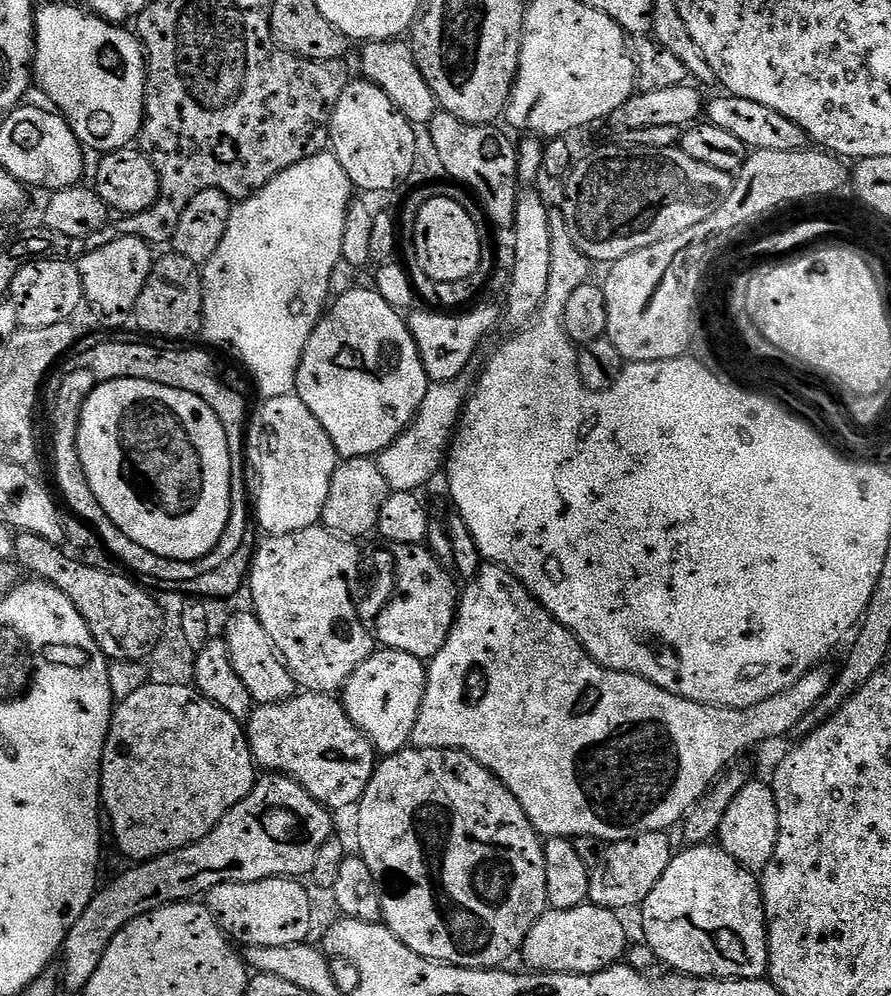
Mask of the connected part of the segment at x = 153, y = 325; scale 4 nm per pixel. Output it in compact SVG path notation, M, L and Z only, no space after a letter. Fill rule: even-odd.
M167 254L155 261L152 272L149 273L142 292L138 294L131 319L145 332L145 337L169 336L169 341L180 342L183 336L197 331L204 315L204 286L197 265L192 264L184 256Z

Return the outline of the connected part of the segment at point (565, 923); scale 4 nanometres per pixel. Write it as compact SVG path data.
M585 902L570 910L552 908L543 912L534 922L530 934L526 934L522 957L532 967L529 969L540 974L594 974L617 963L627 944L630 944L630 937L624 933L623 919L613 909Z

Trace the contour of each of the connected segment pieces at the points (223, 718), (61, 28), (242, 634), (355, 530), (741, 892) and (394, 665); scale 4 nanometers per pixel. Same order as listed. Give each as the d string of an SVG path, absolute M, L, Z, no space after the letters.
M144 682L141 688L136 688L124 701L115 705L112 713L112 725L106 738L104 757L100 763L100 802L106 824L112 827L112 836L120 847L124 856L129 856L132 862L154 860L188 844L198 842L220 821L238 802L242 802L252 793L253 786L258 779L258 765L252 758L252 751L248 745L246 728L241 721L235 720L226 710L214 706L203 694L197 692L195 687L189 685L154 685Z
M44 4L35 9L34 59L30 64L30 76L35 87L37 84L41 94L49 100L47 103L64 117L85 149L93 148L96 154L117 152L133 143L143 123L146 83L144 49L139 39L124 29L127 27L103 20L93 12L72 4Z
M236 612L224 624L222 633L228 658L234 668L234 674L246 686L250 698L257 705L281 704L283 700L291 700L297 695L298 685L292 677L287 664L281 660L279 653L269 642L268 635L251 612Z
M368 458L345 459L337 463L330 478L326 500L320 511L320 524L341 538L356 538L352 536L364 536L368 531L371 533L389 491L388 483L382 478L377 463Z
M700 843L695 846L685 847L685 852L677 851L673 855L670 866L666 866L666 874L658 878L658 886L650 890L650 894L644 899L639 909L640 927L642 929L642 940L648 943L648 948L664 964L669 964L671 971L686 976L699 976L713 980L763 980L768 971L768 926L764 918L764 897L760 894L760 885L757 877L747 872L734 858L726 855L719 846L711 843Z
M376 650L350 674L342 687L344 712L368 737L381 757L393 756L409 747L412 727L420 709L426 675L425 661L405 652Z

